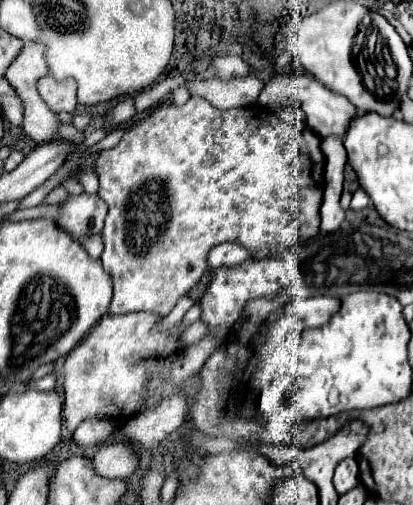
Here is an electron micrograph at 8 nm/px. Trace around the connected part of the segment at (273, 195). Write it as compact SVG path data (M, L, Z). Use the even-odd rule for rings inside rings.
M189 97L183 107L163 105L147 121L143 119L139 125L125 131L119 145L115 145L113 149L101 151L101 155L95 161L95 173L99 175L99 185L101 185L99 197L109 205L109 213L107 213L105 227L103 227L105 249L101 255L103 267L113 277L113 299L109 305L109 313L111 315L123 315L123 313L131 313L131 311L155 311L159 315L167 315L175 307L177 299L181 295L185 295L203 277L203 273L207 269L205 259L207 259L207 253L213 245L219 245L225 241L239 243L251 251L253 259L265 259L265 257L275 257L275 255L285 253L297 241L303 243L303 241L311 241L313 237L317 237L319 235L319 223L321 223L321 205L323 205L323 183L325 183L323 181L323 165L325 165L325 159L323 159L323 153L319 147L321 139L317 135L311 135L311 173L309 173L309 135L311 135L309 131L297 131L295 129L295 147L293 147L293 127L289 127L281 121L277 123L277 117L269 111L267 111L267 117L255 115L255 111L251 111L249 107L219 111L219 109L211 107L201 97ZM161 191L165 193L165 209L161 209Z

